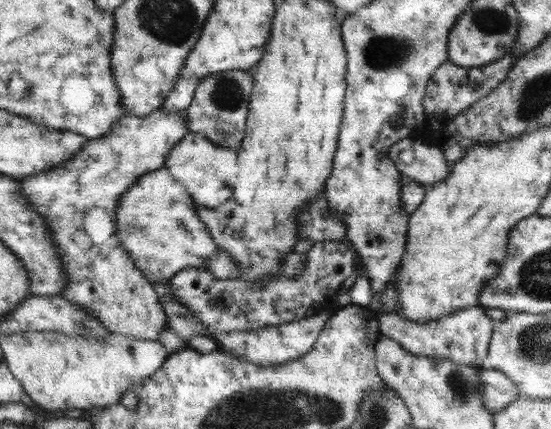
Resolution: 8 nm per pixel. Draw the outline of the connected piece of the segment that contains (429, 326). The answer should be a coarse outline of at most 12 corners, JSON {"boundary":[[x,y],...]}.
{"boundary":[[478,305],[436,321],[377,317],[408,354],[485,366],[492,321]]}

